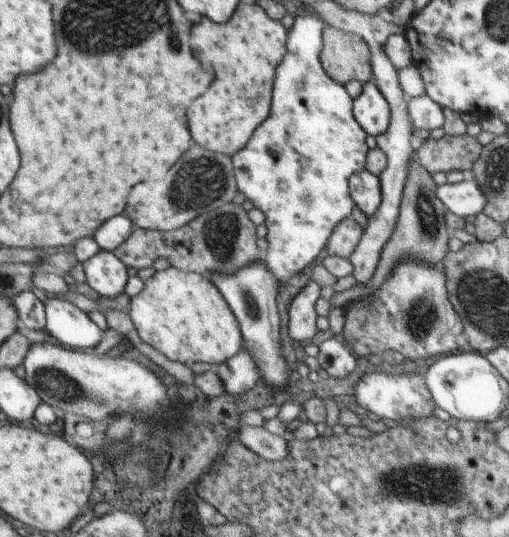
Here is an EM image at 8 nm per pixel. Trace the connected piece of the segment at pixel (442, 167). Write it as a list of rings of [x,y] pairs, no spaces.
[[[445,135],[440,139],[427,138],[418,142],[416,156],[429,172],[463,171],[471,177],[475,161],[484,147],[476,138],[463,135]]]

